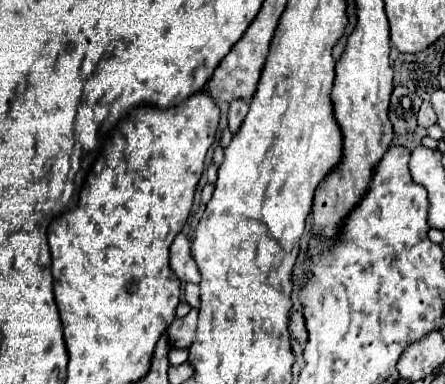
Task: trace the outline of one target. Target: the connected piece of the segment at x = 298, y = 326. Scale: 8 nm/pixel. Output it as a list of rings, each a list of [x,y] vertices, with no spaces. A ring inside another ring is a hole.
[[[294,312],[292,318],[290,318],[290,332],[292,336],[298,340],[298,344],[306,344],[308,340],[308,332],[306,332],[306,326],[304,326],[304,316],[302,312]]]

